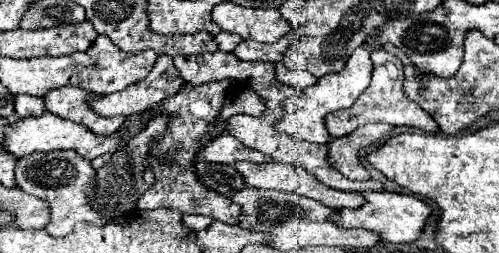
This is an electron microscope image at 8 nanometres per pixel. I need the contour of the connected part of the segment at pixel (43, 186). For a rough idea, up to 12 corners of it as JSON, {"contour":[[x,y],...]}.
{"contour":[[76,150],[16,162],[16,186],[50,204],[50,236],[106,224],[90,206],[92,162]]}

